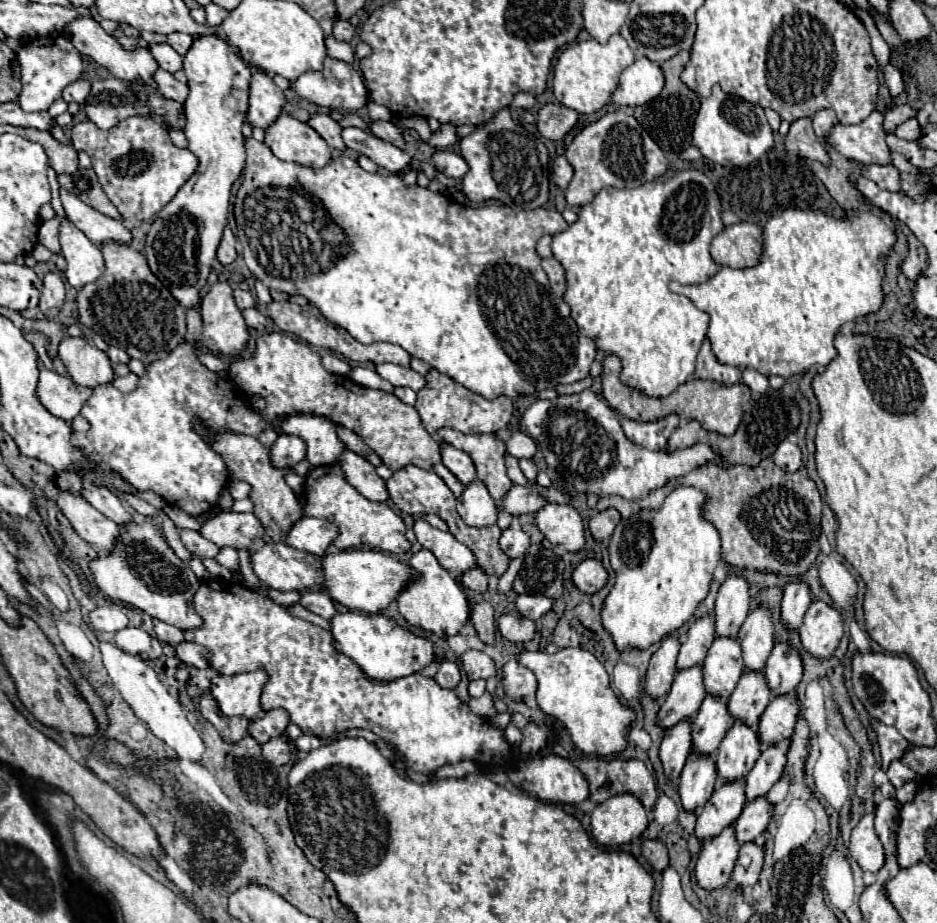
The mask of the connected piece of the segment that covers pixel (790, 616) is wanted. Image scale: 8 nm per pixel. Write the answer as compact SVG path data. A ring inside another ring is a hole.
M794 580L784 588L784 596L780 602L780 622L788 630L798 630L802 624L802 618L812 604L810 590L800 582Z

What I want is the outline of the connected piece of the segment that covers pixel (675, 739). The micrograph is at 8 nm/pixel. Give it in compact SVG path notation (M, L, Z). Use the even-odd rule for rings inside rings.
M684 720L676 724L674 728L666 730L664 740L660 744L660 760L664 768L664 776L676 784L680 778L680 772L686 764L686 758L690 756L690 722Z

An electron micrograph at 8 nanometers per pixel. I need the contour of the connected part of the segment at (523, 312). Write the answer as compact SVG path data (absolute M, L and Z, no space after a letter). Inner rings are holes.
M246 138L246 142L244 142L244 146L246 146L246 152L248 152L248 164L246 164L246 168L244 168L244 182L242 182L242 184L240 184L240 188L238 188L238 194L236 194L236 202L234 202L234 216L236 216L236 224L238 224L238 232L236 232L236 236L238 236L238 240L240 240L240 244L242 244L242 258L244 258L244 262L246 262L246 266L248 266L248 268L250 268L250 272L252 272L252 274L254 274L254 276L256 276L256 278L258 278L258 280L260 280L260 282L262 282L262 284L264 284L264 286L268 286L268 288L270 288L270 290L280 290L280 292L286 292L286 294L290 294L290 296L298 296L298 294L300 294L300 296L306 296L306 298L308 298L308 300L310 300L310 302L312 302L312 304L314 304L314 306L316 306L316 308L318 308L318 310L320 310L320 312L322 312L322 314L324 314L324 316L326 316L326 318L328 318L328 320L330 320L330 322L332 322L332 324L336 324L336 326L340 326L340 328L344 328L344 330L346 330L346 332L348 332L348 334L352 334L352 336L354 336L354 338L356 338L356 340L358 340L358 342L362 342L362 344L372 344L372 342L392 342L392 344L400 344L400 346L402 346L402 348L404 348L404 350L406 350L406 352L408 352L408 354L410 354L410 356L414 356L414 358L420 358L420 360L424 360L424 362L428 362L428 364L430 364L430 366L432 366L432 368L436 368L436 370L440 370L440 372L442 372L442 374L446 374L446 376L450 376L450 378L452 378L452 380L456 380L456 382L458 382L458 384L462 384L462 386L466 386L466 388L468 388L468 390L472 390L472 392L476 392L476 394L480 394L480 396L484 396L484 398L496 398L496 396L502 396L502 394L504 394L504 396L510 396L510 398L516 398L516 396L528 396L528 394L532 394L532 392L536 392L536 388L552 388L552 386L556 386L556 384L572 384L572 382L578 382L578 380L584 380L584 378L588 378L588 370L590 370L590 364L592 364L592 362L594 362L594 356L596 356L596 346L594 346L594 340L592 340L592 338L586 338L586 336L582 336L582 334L580 334L580 332L578 332L578 328L576 328L576 322L574 322L574 320L572 320L572 318L570 318L570 306L566 306L566 302L564 302L564 300L562 300L562 298L558 298L558 296L554 296L554 294L550 294L550 284L548 284L548 278L546 278L546 274L544 274L544 270L542 270L542 266L540 266L540 256L538 256L538 254L536 254L536 244L538 244L538 240L540 240L540 238L542 238L542 236L544 236L544 234L550 234L550 236L554 236L554 234L560 234L560 232L562 232L562 230L566 230L566 228L568 228L568 222L566 222L566 220L564 220L564 218L562 218L562 214L560 214L560 212L556 212L556 210L546 210L546 208L536 208L536 210L522 210L522 208L510 208L510 206L502 206L502 204L490 204L490 206L488 206L488 204L484 204L484 206L478 206L478 208L470 208L470 206L460 206L460 204L458 204L458 202L454 202L454 200L450 200L450 198L446 198L446 196L442 196L442 194L434 194L434 192L430 192L430 190L428 190L428 188L420 188L420 186L406 186L406 184L404 184L404 182L402 182L402 178L398 178L398 174L390 174L390 172L376 172L376 174L372 174L372 172L366 172L366 170L362 170L362 168L360 168L360 166L358 166L358 162L356 162L356 160L352 160L352 158L350 158L350 156L340 156L340 158L336 158L336 160L330 160L330 162L328 162L328 164L326 164L326 166L324 166L324 168L318 168L318 170L312 170L312 168L304 168L304 166L298 166L298 164L290 164L290 162L284 162L284 160L278 160L278 158L276 158L276 156L274 156L274 154L272 154L272 150L270 150L270 148L268 148L268 146L266 146L266 144L264 144L264 142L258 142L258 140L254 140L254 138ZM268 186L280 186L280 188L288 188L288 190L294 190L294 188L298 188L298 190L300 190L300 188L302 188L302 190L304 190L304 192L306 192L306 194L308 194L308 196L310 196L310 198L312 198L312 200L314 200L314 202L318 202L318 204L320 204L320 208L322 208L322 210L324 210L324 216L326 216L326 220L328 220L328 222L332 222L332 224L336 224L336 226L338 226L338 228L340 228L340 230L342 230L342 232L344 232L344 244L346 244L346 254L342 254L342 258L338 258L338 262L328 262L328 264L320 264L320 270L318 270L318 272L312 272L312 268L310 268L310 266L306 266L306 264L304 264L304 262L302 262L302 254L300 254L300 252L302 252L302 250L298 250L298 248L300 248L300 246L302 246L302 238L298 238L298 236L294 236L294 234L292 234L292 244L294 244L294 246L292 246L292 248L290 248L290 244L288 244L288 248L286 248L286 246L284 246L284 238L286 238L286 234L288 234L288 226L284 226L284 224L282 224L282 222L284 222L284 216L286 216L286 212L280 212L280 210L278 210L278 206L276 206L276 202L274 202L274 200L264 200L264 188L268 188ZM244 202L250 202L250 206L262 206L262 210L268 210L268 212L246 212L246 218L248 218L248 224L252 224L252 226L254 226L254 228L256 228L256 226L260 226L260 230L262 230L262 232L264 232L264 234L262 234L262 232L260 232L260 234L256 234L256 236L254 236L254 234L250 234L250 232L248 232L248 230L244 230ZM266 230L268 230L268 232L270 232L270 234L272 234L272 238L274 238L274 240L276 240L276 238L278 238L278 236L280 236L280 244L272 244L272 238L270 238L270 236L268 236L268 232L266 232ZM466 254L468 254L468 256L480 256L480 254L482 254L482 260L476 260L476 262L472 262L472 260L470 260L470 258L466 258Z

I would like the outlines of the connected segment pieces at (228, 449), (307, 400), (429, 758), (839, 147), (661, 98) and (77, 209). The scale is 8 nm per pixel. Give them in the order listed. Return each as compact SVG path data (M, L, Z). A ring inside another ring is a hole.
M198 426L198 432L206 438L206 442L212 444L212 448L226 458L226 468L230 470L232 480L248 482L252 486L248 498L254 502L254 516L262 522L264 526L264 542L282 542L290 526L302 518L302 508L292 492L292 488L286 484L284 476L288 472L294 472L294 468L284 468L284 470L274 470L268 460L268 450L258 442L254 436L246 434L214 434L206 426Z
M272 332L272 334L262 334L256 340L256 352L250 358L236 358L230 364L230 378L232 382L248 396L262 396L266 400L266 408L260 412L262 418L270 424L278 422L280 418L294 416L294 414L316 414L332 420L338 426L344 426L348 430L354 430L380 458L390 470L400 470L408 464L416 464L420 468L430 470L434 464L440 462L440 442L434 440L422 426L418 412L414 406L404 404L398 400L394 394L386 394L382 390L370 390L364 386L358 386L352 382L348 376L332 374L322 366L322 356L312 350L310 346L306 348L306 342L298 342L284 332Z
M204 580L194 594L194 610L202 618L202 626L192 630L192 640L206 646L210 652L210 664L220 674L240 674L250 670L264 670L268 682L262 690L262 710L284 708L290 714L290 722L298 724L304 734L334 740L340 732L352 728L368 728L380 738L388 740L406 760L414 772L434 772L444 764L456 764L458 760L474 760L482 772L490 766L504 766L512 760L512 748L502 738L502 730L490 726L476 716L468 704L456 698L452 690L440 688L434 678L422 674L410 674L394 682L376 682L368 678L348 656L338 652L332 644L332 634L312 622L294 618L276 602L260 596L250 588L242 588L232 582Z
M872 112L860 124L834 124L830 132L824 136L824 142L830 144L836 152L846 158L864 164L888 164L890 150L886 146L886 132L882 130L882 112Z
M686 50L678 52L674 58L666 60L660 66L662 74L666 78L666 84L664 84L662 92L652 102L634 108L634 118L654 138L654 142L658 142L658 146L668 154L672 164L678 162L676 154L680 154L682 150L686 150L692 144L692 122L694 122L698 106L700 106L700 98L688 86L684 86L680 82L680 74L682 74L688 60L690 60L690 54Z
M60 190L60 198L62 198L62 204L64 204L68 218L94 244L102 244L106 240L112 240L118 244L130 244L132 242L132 232L124 226L122 220L114 220L110 216L96 212L94 208L90 208L88 204L84 204L80 198L76 198L74 194L70 194L66 190Z

